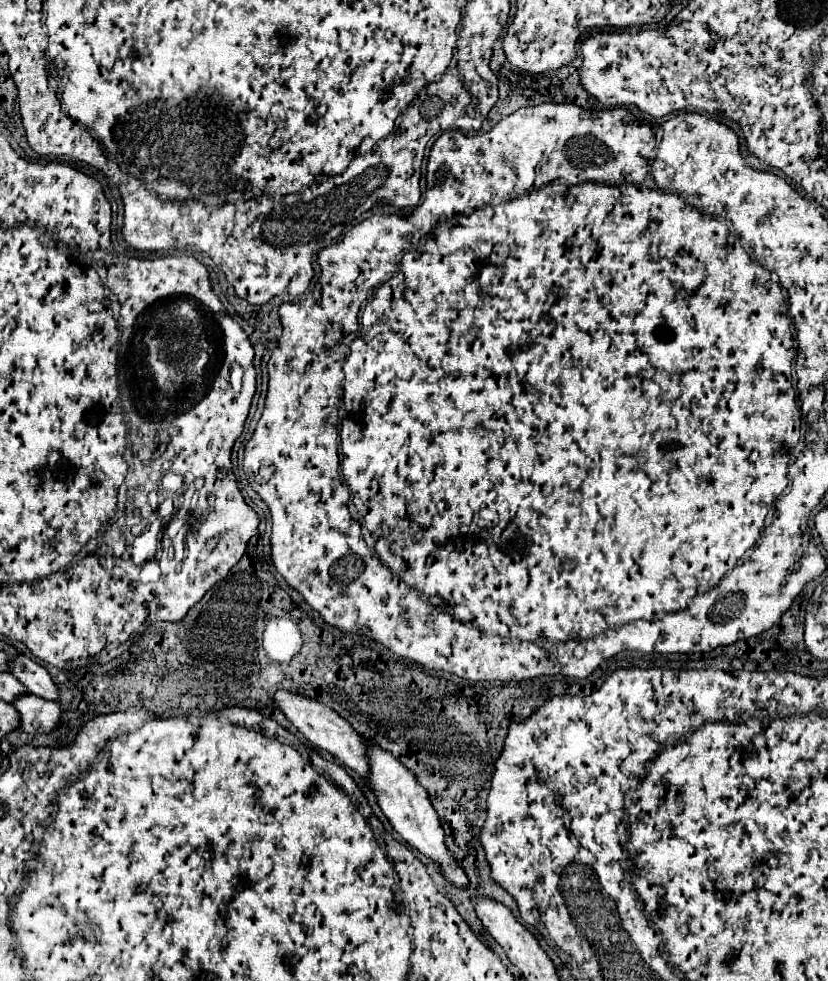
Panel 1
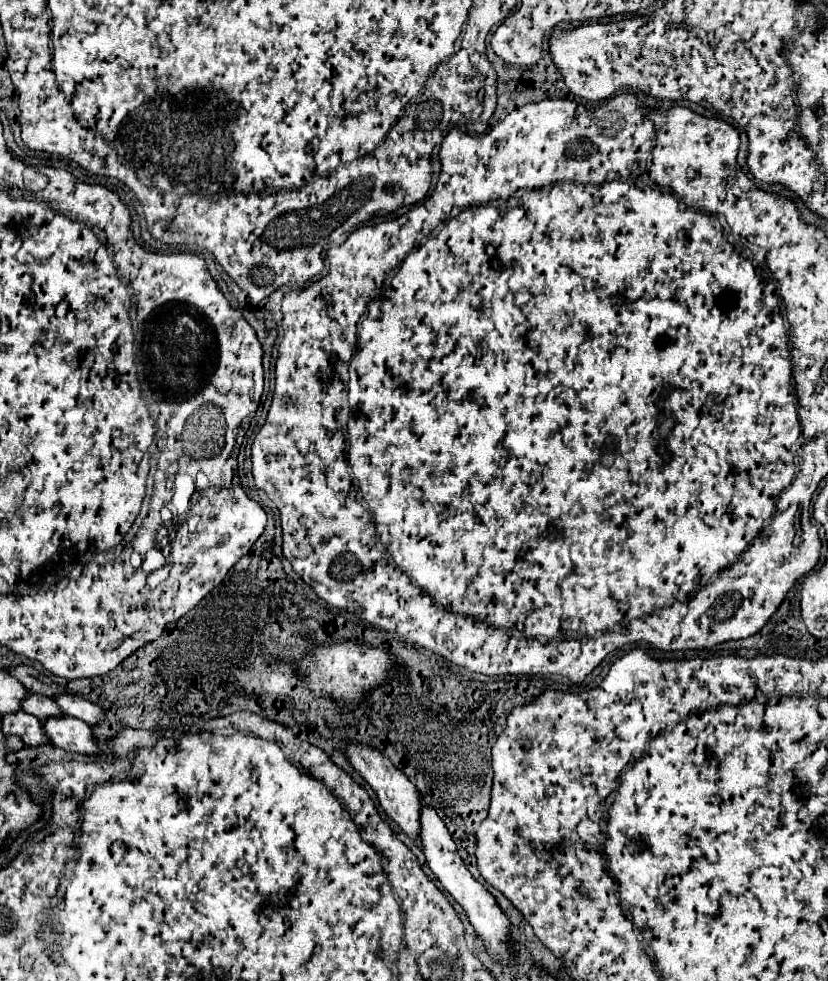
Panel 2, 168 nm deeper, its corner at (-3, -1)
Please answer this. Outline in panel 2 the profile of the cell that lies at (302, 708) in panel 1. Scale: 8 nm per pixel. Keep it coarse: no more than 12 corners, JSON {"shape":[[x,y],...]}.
{"shape":[[370,746],[346,756],[382,810],[420,844],[418,788]]}

